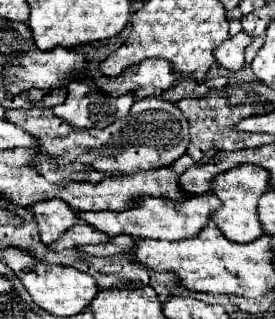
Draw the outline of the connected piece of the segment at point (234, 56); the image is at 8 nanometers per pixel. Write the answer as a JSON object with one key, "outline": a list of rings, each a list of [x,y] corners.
{"outline":[[[237,33],[235,37],[229,37],[227,41],[223,41],[217,49],[215,49],[215,61],[229,71],[239,71],[243,67],[243,53],[245,47],[251,43],[251,37],[247,33]]]}

